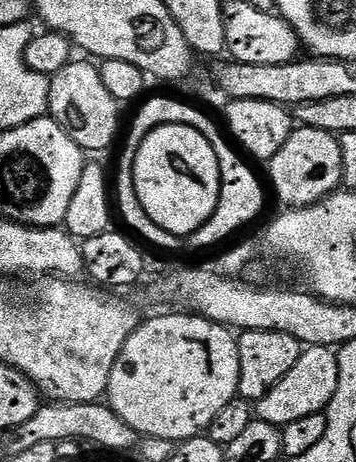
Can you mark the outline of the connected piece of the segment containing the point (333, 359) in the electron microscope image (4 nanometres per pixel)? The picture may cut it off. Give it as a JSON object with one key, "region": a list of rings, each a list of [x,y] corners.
{"region":[[[328,347],[303,348],[300,359],[292,366],[292,371],[264,395],[256,403],[257,420],[285,427],[288,423],[296,423],[296,419],[305,419],[308,415],[316,415],[330,408],[330,400],[338,390],[340,367],[338,355],[334,349]]]}

